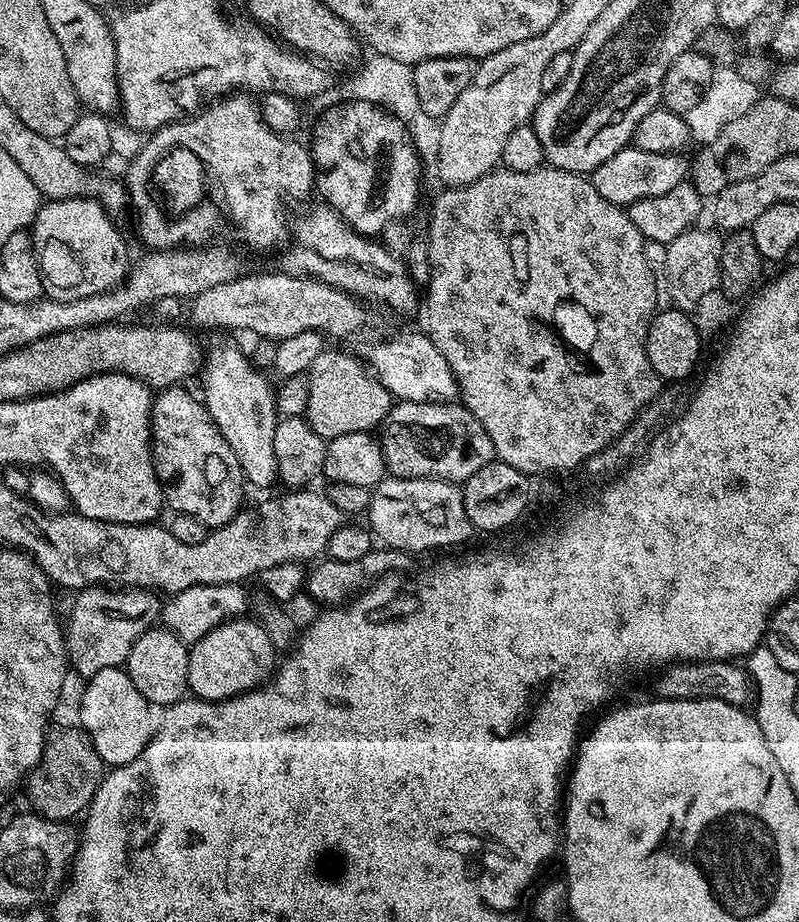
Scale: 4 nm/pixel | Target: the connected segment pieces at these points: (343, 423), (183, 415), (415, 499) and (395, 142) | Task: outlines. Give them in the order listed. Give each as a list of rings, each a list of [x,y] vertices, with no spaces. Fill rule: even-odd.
[[[326,350],[314,358],[306,373],[308,385],[308,405],[304,416],[308,424],[324,437],[332,441],[342,434],[369,432],[379,429],[392,409],[394,397],[386,386],[356,356],[348,352]]]
[[[173,386],[163,389],[153,399],[150,413],[152,429],[152,458],[156,461],[156,476],[164,487],[164,503],[173,513],[182,516],[196,516],[210,530],[229,524],[242,511],[240,504],[244,500],[246,481],[244,471],[230,450],[230,442],[222,438],[218,426],[210,418],[207,408],[199,399],[196,400],[184,389],[184,386]]]
[[[388,474],[371,489],[371,493],[366,524],[381,545],[417,554],[431,548],[452,548],[455,544],[464,544],[468,535],[473,535],[474,529],[466,516],[464,494],[459,483],[434,480],[431,476]]]
[[[350,100],[323,109],[325,112],[312,128],[312,163],[316,165],[316,188],[324,195],[323,203],[334,209],[360,236],[376,238],[384,227],[395,220],[407,221],[420,200],[420,164],[422,157],[410,138],[406,126],[384,108],[370,102]],[[388,176],[388,196],[376,196],[376,191]]]

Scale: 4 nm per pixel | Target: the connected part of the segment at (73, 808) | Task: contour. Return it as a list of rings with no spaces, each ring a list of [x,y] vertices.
[[[73,726],[55,732],[45,739],[40,760],[28,773],[28,800],[32,803],[29,804],[31,811],[37,816],[45,816],[47,820],[72,822],[75,821],[76,815],[79,817],[87,809],[94,798],[98,786],[104,781],[106,765],[102,762],[98,750],[94,750],[83,728]]]

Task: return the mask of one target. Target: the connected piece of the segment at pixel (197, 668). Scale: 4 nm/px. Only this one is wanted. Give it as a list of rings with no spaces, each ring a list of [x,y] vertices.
[[[252,618],[227,620],[222,626],[210,630],[206,638],[190,645],[188,650],[188,690],[197,700],[230,700],[259,688],[272,679],[278,667],[278,649],[272,645],[266,630]]]

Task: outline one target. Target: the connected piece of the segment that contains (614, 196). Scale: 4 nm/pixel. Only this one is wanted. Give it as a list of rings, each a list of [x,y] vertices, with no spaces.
[[[629,146],[614,154],[614,158],[606,158],[602,166],[590,173],[590,179],[594,190],[598,190],[606,202],[627,206],[639,200],[654,198],[658,194],[666,194],[674,190],[674,186],[685,183],[687,176],[684,175],[688,172],[688,164],[684,158],[674,152],[650,154],[641,148]]]

